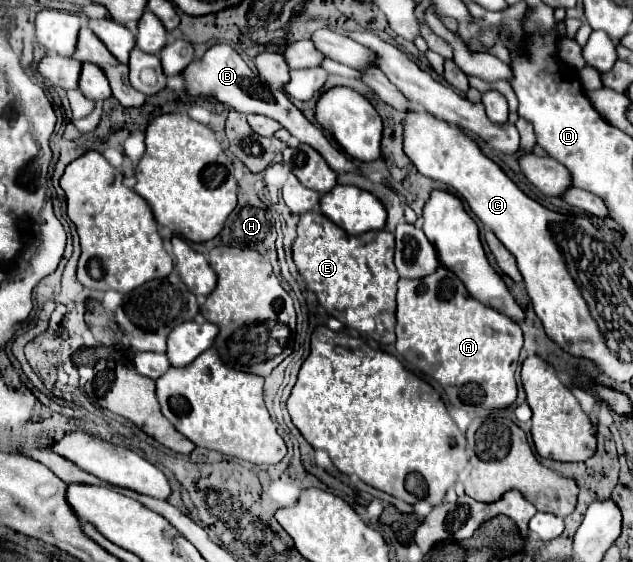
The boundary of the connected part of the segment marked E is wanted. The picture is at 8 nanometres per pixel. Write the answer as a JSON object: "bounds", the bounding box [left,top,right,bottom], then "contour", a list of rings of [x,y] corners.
{"bounds":[293,212,399,344],"contour":[[[307,212],[301,216],[299,226],[297,226],[297,238],[293,242],[293,262],[297,264],[299,274],[307,282],[307,288],[315,292],[319,304],[333,318],[377,340],[379,344],[395,342],[396,293],[399,274],[393,264],[393,252],[395,252],[395,238],[391,232],[375,230],[375,232],[365,232],[359,236],[349,236],[345,230],[341,230],[321,212]]]}

